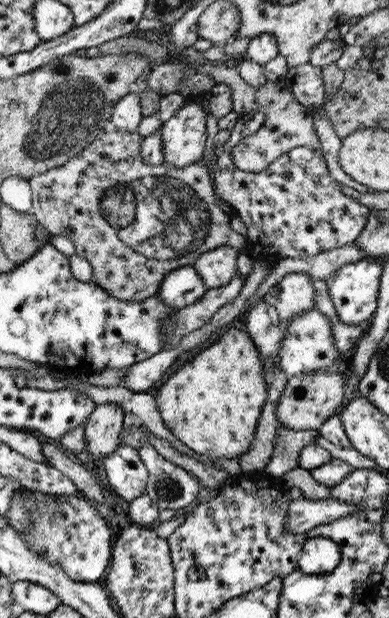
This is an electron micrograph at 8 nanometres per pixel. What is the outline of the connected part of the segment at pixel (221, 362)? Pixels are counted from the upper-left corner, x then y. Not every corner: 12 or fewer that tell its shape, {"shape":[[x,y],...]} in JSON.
{"shape":[[239,324],[158,388],[164,426],[210,459],[248,450],[270,378]]}

